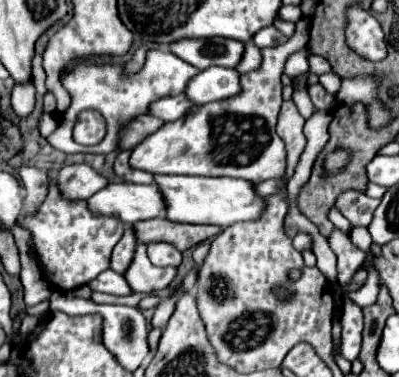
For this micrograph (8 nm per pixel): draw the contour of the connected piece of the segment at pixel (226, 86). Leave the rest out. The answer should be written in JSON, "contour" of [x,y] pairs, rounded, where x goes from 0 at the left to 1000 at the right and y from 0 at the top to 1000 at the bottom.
{"contour":[[[526,175],[486,202],[466,233],[466,249],[486,276],[506,281],[536,265],[566,265],[602,249],[602,196],[586,180]]]}

